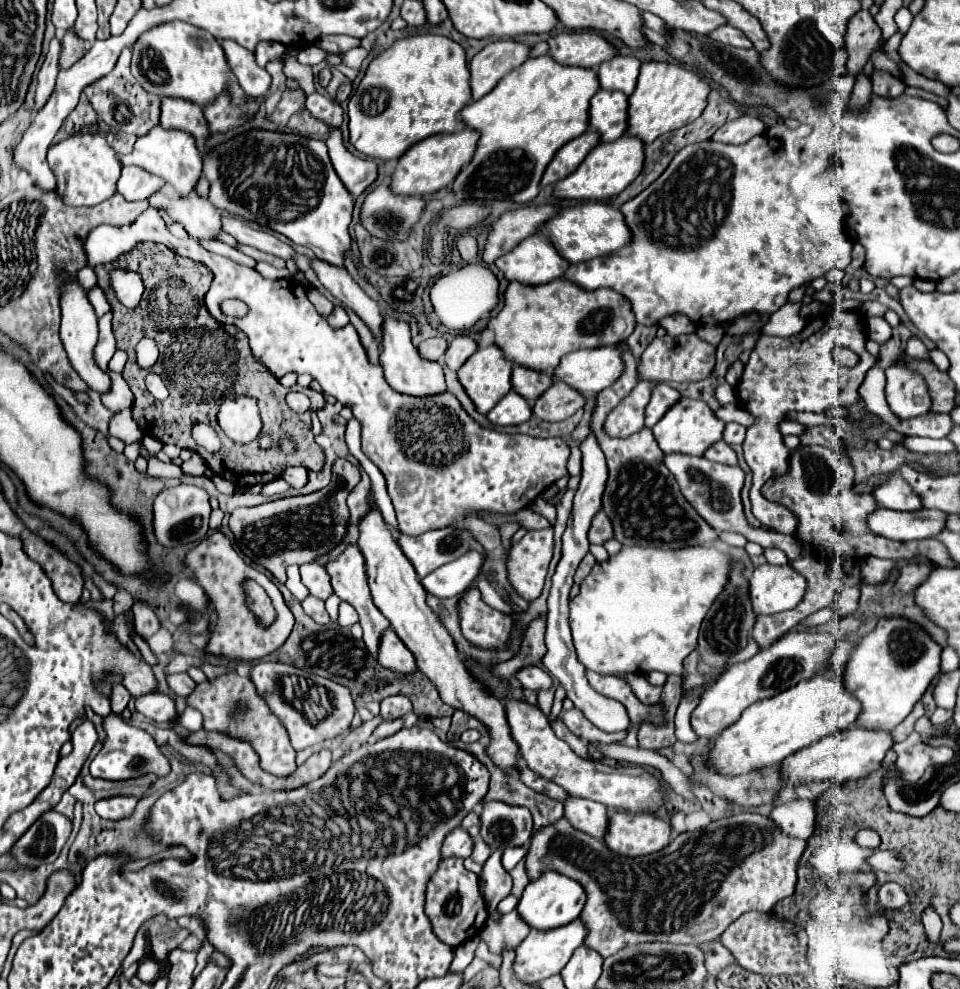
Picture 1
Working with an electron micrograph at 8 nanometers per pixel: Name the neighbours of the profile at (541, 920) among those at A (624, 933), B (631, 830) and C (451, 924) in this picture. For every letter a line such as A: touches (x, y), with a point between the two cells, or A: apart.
A: touches (569, 878)
B: apart
C: apart

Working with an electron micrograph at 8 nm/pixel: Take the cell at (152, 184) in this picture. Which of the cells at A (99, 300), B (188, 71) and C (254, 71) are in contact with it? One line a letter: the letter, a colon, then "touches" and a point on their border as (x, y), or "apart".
A: apart
B: apart
C: apart

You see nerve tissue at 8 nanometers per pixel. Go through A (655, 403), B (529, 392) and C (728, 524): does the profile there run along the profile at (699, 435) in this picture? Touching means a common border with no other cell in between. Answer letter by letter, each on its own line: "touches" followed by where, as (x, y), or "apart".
A: touches (665, 413)
B: apart
C: touches (684, 453)

